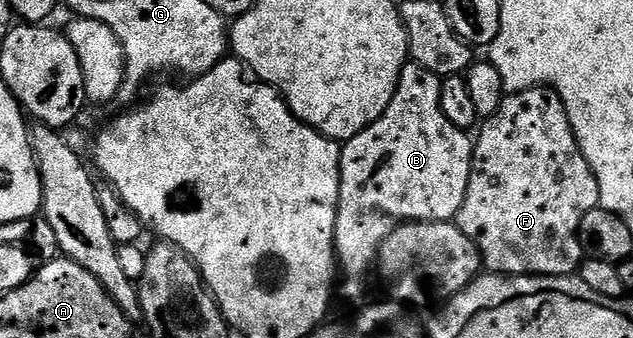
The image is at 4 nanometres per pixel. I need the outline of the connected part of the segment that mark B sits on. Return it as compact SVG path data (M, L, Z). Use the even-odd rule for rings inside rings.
M407 62L402 68L400 82L388 110L372 126L341 145L340 194L334 231L334 251L346 281L341 281L340 292L350 300L358 300L366 292L366 271L375 267L382 244L400 224L411 222L450 222L464 206L464 194L468 190L468 178L472 170L474 140L463 129L452 126L440 110L442 80L424 70L424 66Z

